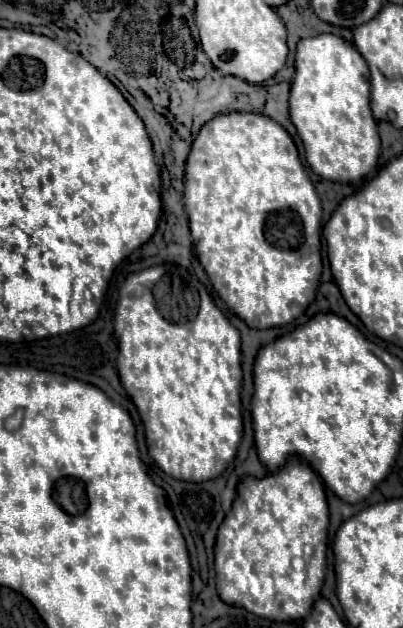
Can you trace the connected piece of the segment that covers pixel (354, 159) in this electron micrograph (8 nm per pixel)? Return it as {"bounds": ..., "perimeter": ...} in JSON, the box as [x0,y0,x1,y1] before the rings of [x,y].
{"bounds":[289,33,381,181],"perimeter":[[[321,33],[297,43],[289,113],[305,145],[305,159],[317,175],[331,181],[357,181],[375,167],[381,139],[369,107],[367,63],[343,37]]]}

